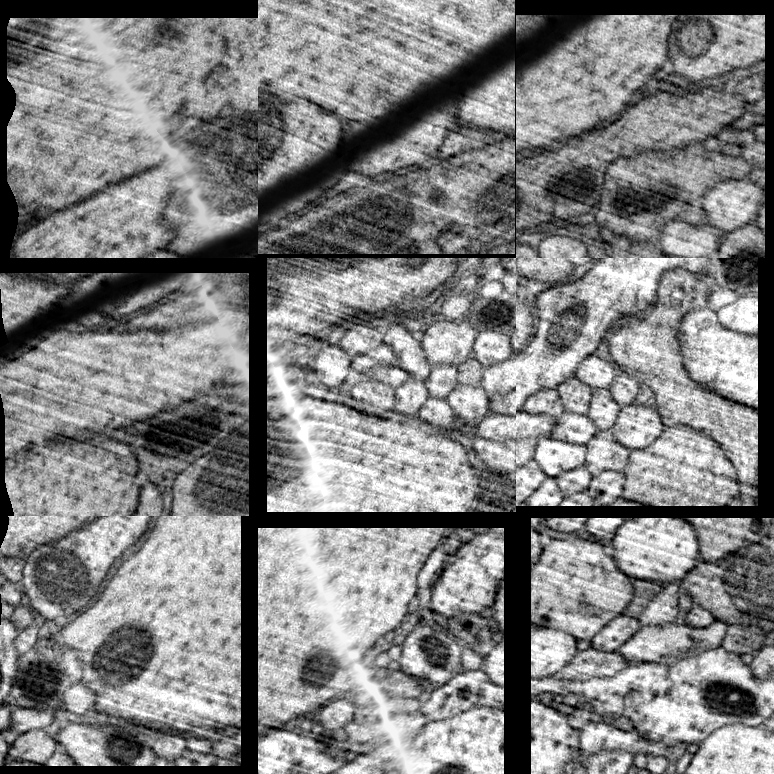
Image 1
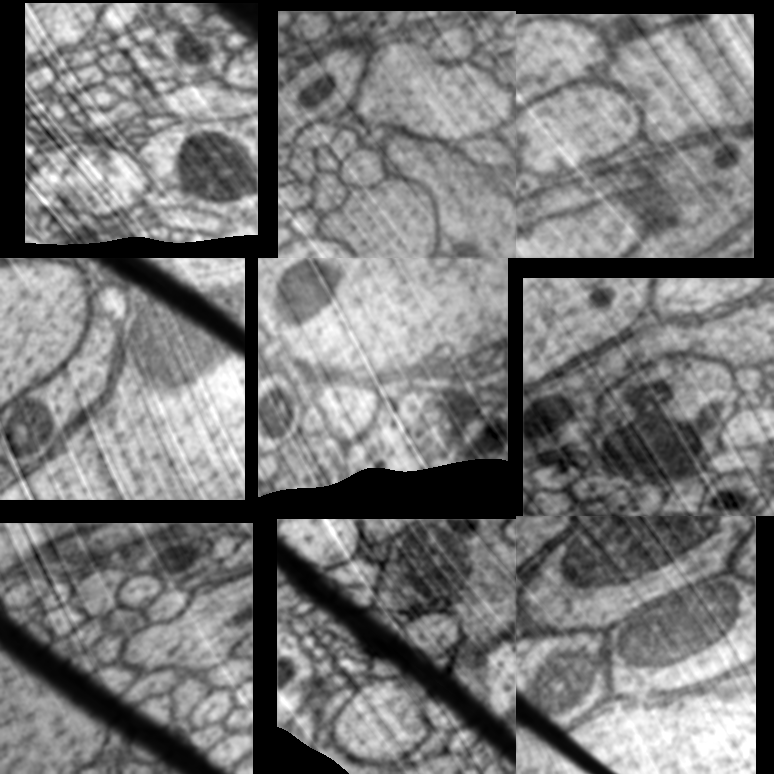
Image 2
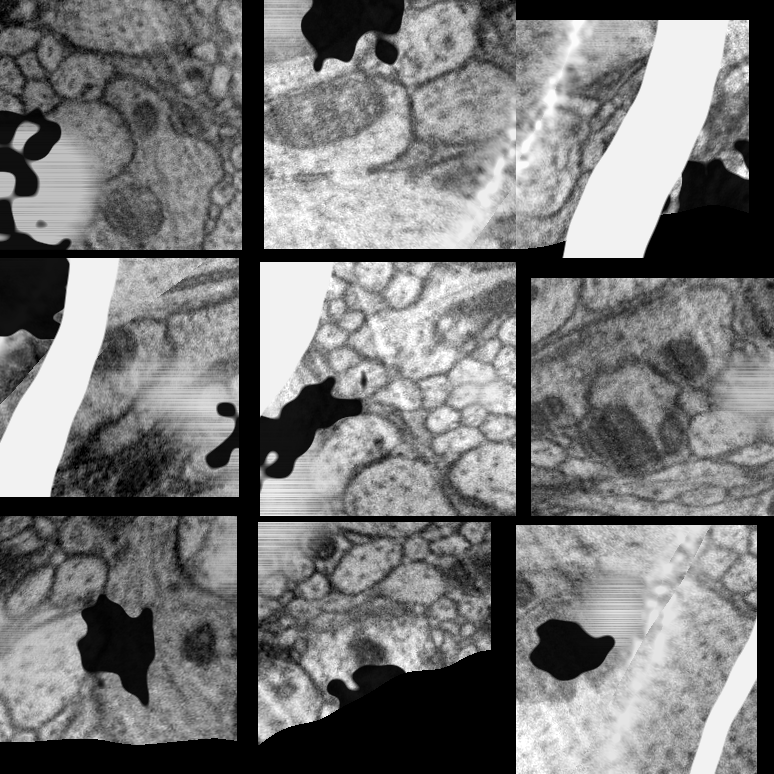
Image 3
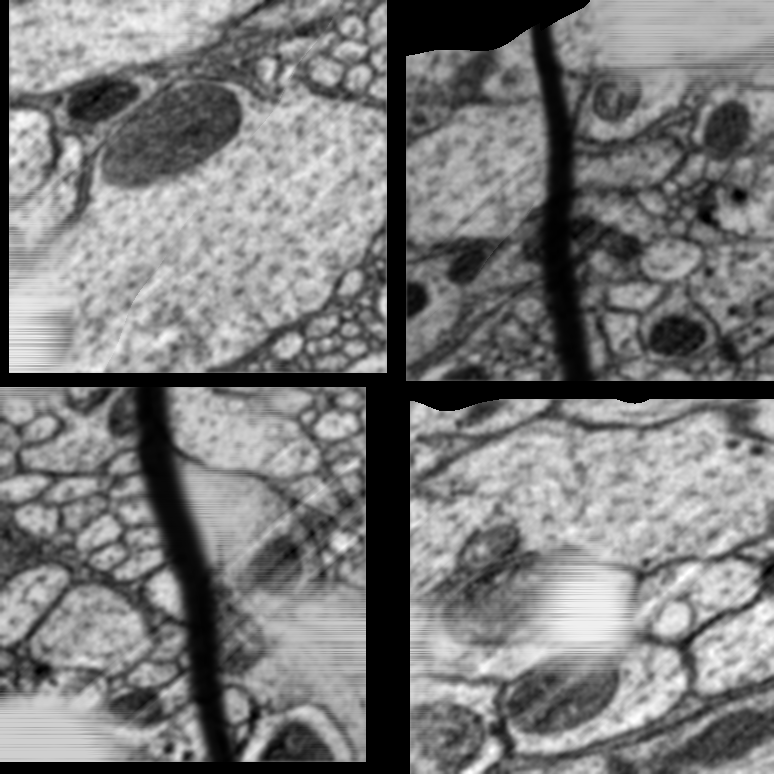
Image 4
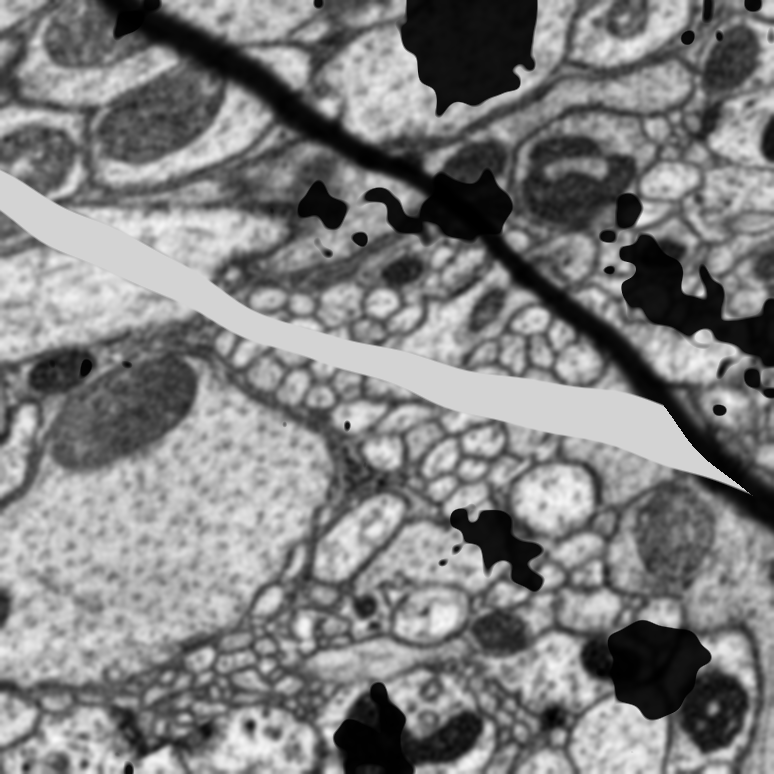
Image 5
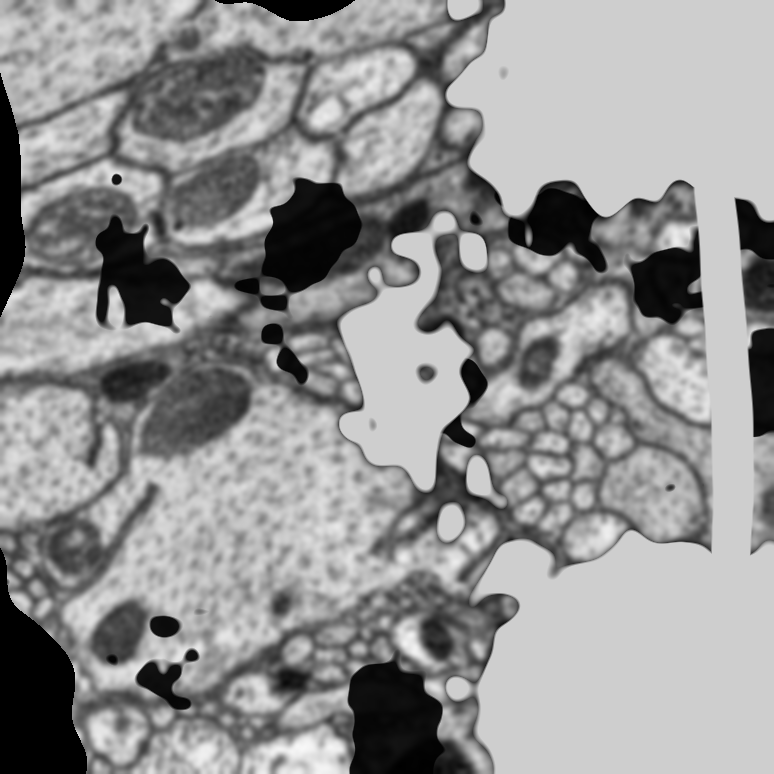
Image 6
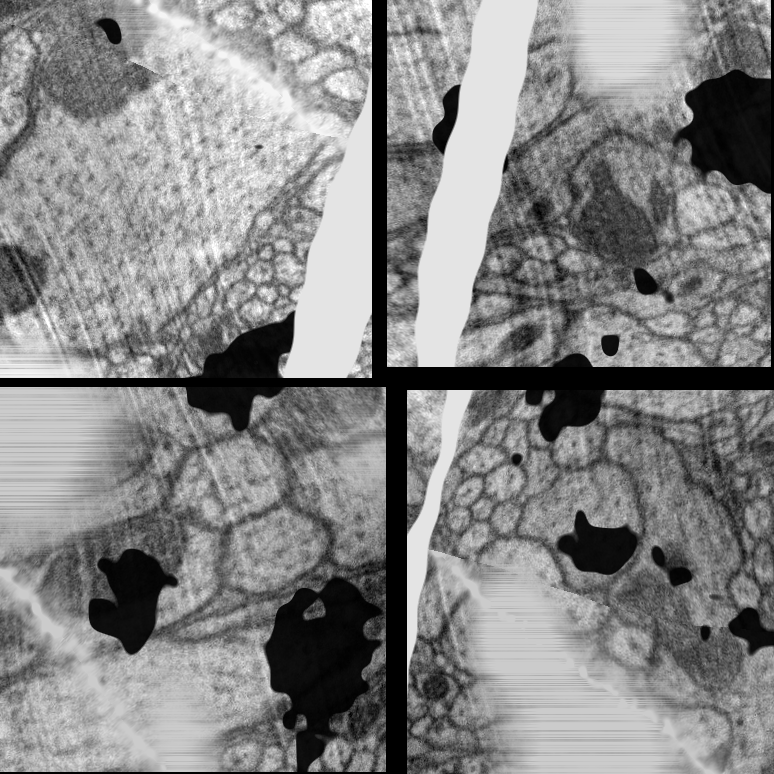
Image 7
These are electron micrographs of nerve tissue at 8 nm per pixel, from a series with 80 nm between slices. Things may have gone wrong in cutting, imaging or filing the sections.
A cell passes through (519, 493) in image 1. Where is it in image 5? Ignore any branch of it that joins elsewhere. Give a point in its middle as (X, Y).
(443, 458)

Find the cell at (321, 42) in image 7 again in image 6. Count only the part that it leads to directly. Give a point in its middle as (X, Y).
(550, 348)

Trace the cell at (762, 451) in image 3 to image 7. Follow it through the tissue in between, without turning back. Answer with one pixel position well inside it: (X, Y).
(731, 236)

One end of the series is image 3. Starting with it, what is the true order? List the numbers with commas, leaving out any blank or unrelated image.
3, 7, 2, 5, 4, 6, 1

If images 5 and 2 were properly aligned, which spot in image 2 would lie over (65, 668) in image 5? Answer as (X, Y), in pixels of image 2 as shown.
(396, 347)

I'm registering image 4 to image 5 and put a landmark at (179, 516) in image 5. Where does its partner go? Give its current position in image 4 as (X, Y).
(252, 207)

